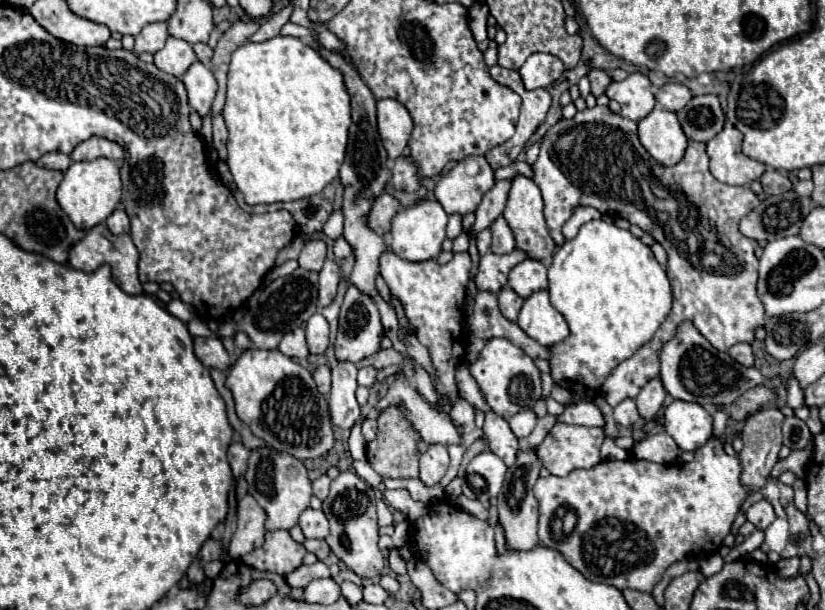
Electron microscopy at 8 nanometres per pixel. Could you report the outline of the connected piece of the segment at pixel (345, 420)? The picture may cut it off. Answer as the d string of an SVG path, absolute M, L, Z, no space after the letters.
M339 361L331 367L333 387L329 393L329 411L331 421L341 429L351 429L359 417L359 405L355 401L357 389L357 367L353 363Z

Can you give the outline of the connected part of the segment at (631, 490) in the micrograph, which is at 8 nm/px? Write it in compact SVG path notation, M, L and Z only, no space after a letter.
M709 439L703 447L697 449L695 459L691 463L683 463L683 461L675 461L675 463L653 463L653 461L645 461L645 459L635 459L635 457L627 457L623 461L601 461L597 467L585 471L585 469L577 469L571 471L565 477L557 477L557 475L549 475L549 477L539 477L533 493L539 501L539 541L545 543L547 547L557 549L579 573L583 573L589 581L597 581L597 583L605 583L605 585L613 585L617 589L639 589L639 591L647 591L651 593L653 587L661 581L663 573L667 571L669 565L683 561L687 557L705 557L711 553L717 553L723 539L729 535L733 519L741 507L741 503L747 499L747 489L741 485L739 481L741 475L741 465L737 457L731 457L723 451L723 445L719 439Z

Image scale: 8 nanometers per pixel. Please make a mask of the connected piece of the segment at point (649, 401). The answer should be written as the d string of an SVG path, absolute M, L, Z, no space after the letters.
M659 377L651 379L649 383L645 383L645 387L641 389L641 393L635 397L635 403L637 403L637 409L639 409L639 415L649 421L649 419L655 419L657 411L663 407L663 401L665 401L665 387L661 383Z

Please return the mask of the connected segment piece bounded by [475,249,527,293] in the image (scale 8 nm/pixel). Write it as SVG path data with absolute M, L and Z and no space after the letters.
M515 249L513 253L507 255L497 255L497 253L485 253L479 261L479 271L475 277L475 285L479 291L493 291L497 293L501 287L507 285L507 273L527 259L527 253L521 249Z

